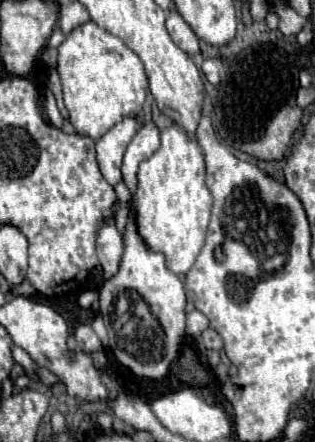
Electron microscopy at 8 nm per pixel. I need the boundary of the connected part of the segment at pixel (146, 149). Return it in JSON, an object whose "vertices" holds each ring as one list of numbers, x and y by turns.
{"vertices":[[146,121,142,129,134,135,130,141,126,153,124,153,124,165,122,165,122,175,124,183,128,185,130,191,136,191,136,171,138,163,146,157,150,157,156,149,160,147,160,131,152,121]]}

